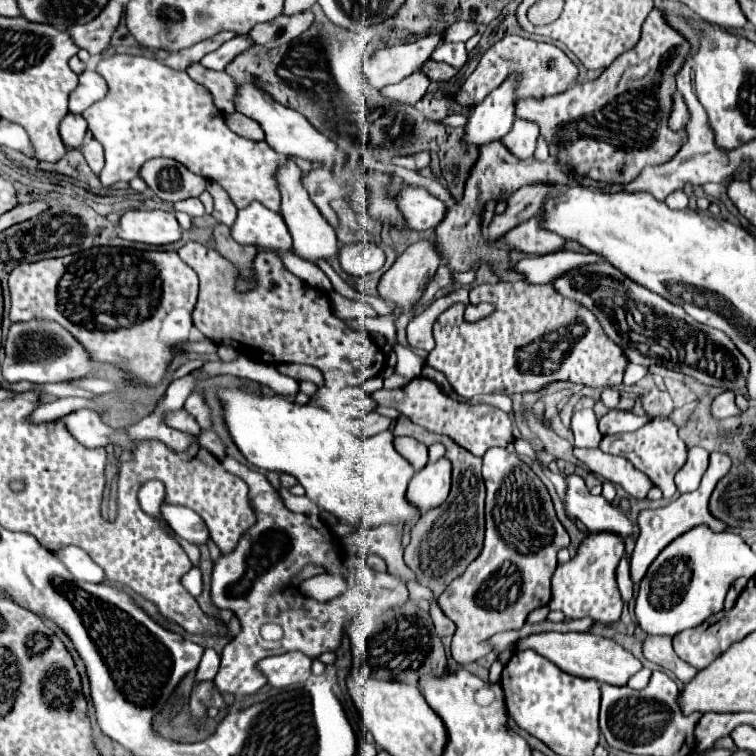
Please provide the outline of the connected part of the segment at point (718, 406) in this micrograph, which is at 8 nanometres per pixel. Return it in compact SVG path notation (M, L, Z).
M724 392L724 394L720 394L720 396L714 400L714 404L712 404L712 414L714 414L716 418L740 416L742 410L736 406L734 396L736 396L734 392Z

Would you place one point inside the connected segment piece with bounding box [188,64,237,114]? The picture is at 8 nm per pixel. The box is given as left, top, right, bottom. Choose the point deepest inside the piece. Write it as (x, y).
(223, 88)

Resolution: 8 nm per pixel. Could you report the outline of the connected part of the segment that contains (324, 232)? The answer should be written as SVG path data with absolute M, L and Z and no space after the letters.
M288 158L284 162L284 166L280 166L276 170L276 180L278 180L278 190L282 196L282 218L292 234L294 240L294 252L296 256L304 258L304 260L318 260L318 258L332 258L338 252L338 244L336 244L336 232L334 228L324 220L324 216L320 214L320 210L314 206L314 202L310 200L306 188L302 186L302 170L296 166L296 162L292 158Z

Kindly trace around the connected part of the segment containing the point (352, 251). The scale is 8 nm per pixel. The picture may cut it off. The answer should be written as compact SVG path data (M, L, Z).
M350 244L340 252L340 266L346 274L368 276L384 266L384 252L376 244Z

